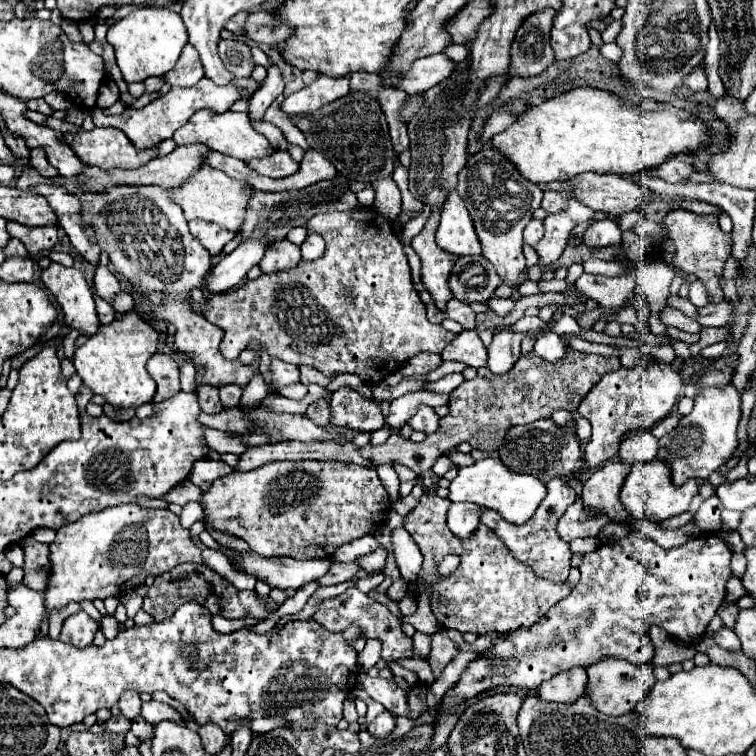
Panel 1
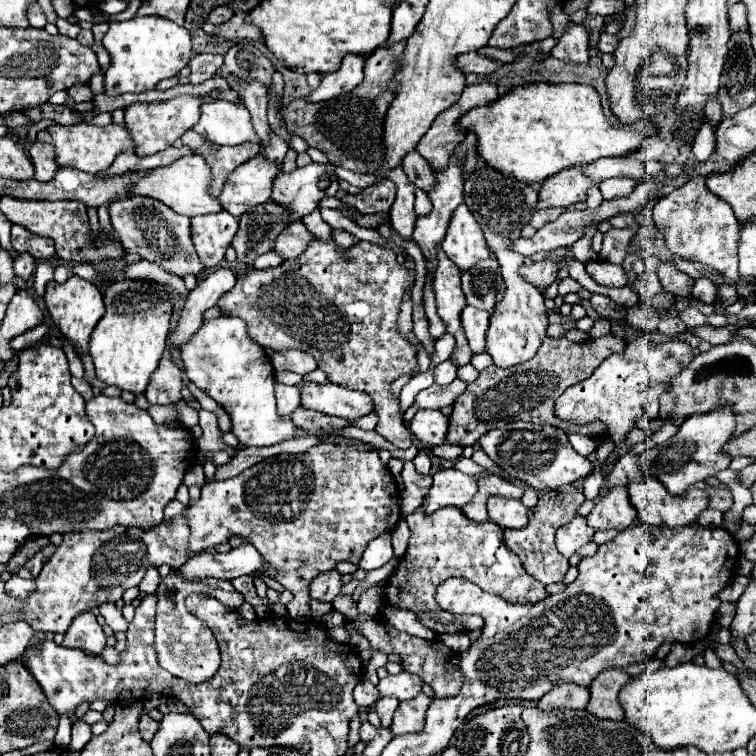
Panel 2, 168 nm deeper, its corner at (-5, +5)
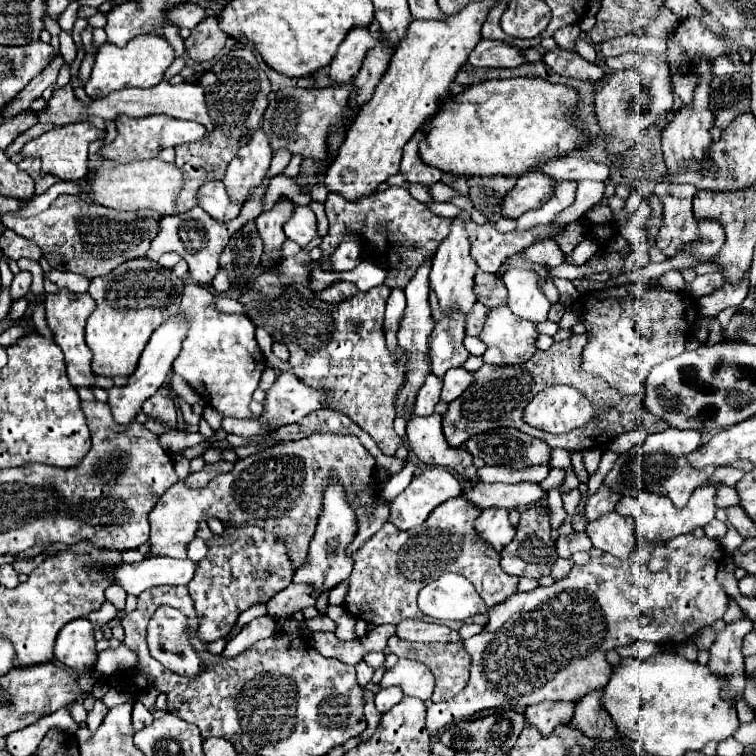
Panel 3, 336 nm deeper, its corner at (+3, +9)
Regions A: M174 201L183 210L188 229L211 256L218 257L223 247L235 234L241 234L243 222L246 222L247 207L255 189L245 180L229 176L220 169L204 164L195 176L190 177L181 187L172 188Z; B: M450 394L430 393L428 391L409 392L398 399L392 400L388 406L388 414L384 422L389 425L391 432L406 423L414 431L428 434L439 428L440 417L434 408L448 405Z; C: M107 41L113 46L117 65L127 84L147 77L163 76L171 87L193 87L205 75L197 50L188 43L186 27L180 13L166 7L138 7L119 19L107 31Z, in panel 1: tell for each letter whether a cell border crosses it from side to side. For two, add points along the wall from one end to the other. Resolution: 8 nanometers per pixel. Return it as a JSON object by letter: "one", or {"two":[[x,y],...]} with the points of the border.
{"A":{"two":[[188,222],[196,217],[208,220],[223,226],[234,234]]},"B":{"two":[[433,408],[421,403],[408,419],[408,422]]},"C":{"two":[[187,42],[174,65],[162,75]]}}

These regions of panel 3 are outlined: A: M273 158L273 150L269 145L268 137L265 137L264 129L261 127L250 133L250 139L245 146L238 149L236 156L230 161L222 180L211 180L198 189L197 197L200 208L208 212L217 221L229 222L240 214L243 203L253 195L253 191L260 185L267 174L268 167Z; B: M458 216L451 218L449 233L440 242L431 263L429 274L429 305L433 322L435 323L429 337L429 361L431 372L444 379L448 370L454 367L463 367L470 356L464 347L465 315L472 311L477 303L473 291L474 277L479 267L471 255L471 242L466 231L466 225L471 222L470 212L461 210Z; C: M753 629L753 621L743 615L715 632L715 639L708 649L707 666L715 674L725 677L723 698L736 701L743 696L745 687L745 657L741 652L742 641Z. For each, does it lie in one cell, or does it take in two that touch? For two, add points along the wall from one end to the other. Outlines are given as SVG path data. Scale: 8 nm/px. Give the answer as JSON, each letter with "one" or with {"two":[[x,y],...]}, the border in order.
{"A":{"two":[[223,178],[228,196],[233,201],[240,201],[242,203]]},"B":{"two":[[432,292],[438,300],[439,307],[445,312],[454,308],[464,315]]},"C":"one"}

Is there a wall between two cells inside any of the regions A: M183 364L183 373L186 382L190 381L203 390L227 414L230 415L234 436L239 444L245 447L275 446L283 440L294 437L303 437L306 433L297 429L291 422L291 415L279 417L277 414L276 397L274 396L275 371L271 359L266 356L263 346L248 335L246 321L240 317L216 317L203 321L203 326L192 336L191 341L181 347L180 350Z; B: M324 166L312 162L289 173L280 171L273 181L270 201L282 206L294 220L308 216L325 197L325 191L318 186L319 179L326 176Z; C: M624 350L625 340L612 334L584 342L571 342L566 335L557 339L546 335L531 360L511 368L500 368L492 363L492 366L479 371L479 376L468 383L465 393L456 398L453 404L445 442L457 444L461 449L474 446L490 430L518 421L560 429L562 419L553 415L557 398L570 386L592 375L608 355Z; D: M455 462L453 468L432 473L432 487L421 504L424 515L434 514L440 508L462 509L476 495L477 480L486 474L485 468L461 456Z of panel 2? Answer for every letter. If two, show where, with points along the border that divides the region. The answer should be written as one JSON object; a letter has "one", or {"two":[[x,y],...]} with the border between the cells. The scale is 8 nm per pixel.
{"A":"one","B":"one","C":"one","D":{"two":[[453,468],[472,476],[481,475]]}}

